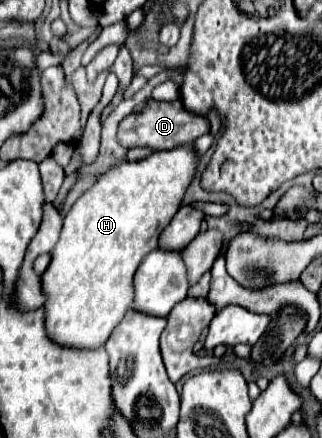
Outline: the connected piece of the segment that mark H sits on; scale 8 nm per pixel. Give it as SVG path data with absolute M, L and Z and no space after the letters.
M194 145L170 151L154 151L140 161L124 161L108 169L66 213L60 241L52 251L52 261L42 275L46 293L46 331L50 339L66 347L96 349L106 343L112 329L122 321L134 301L134 273L142 259L156 249L160 233L176 215L188 185L194 179L198 153Z

